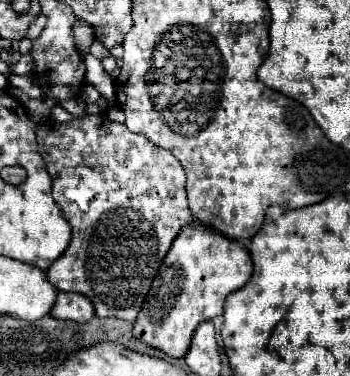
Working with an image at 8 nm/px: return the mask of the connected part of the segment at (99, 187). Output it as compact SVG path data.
M105 114L81 120L75 118L63 124L41 122L37 128L37 142L39 154L53 180L53 200L73 230L71 244L47 270L49 282L63 292L79 292L91 298L99 318L115 316L135 322L171 242L183 226L193 222L187 206L185 170L181 162L145 136L127 130L125 124L111 122Z

